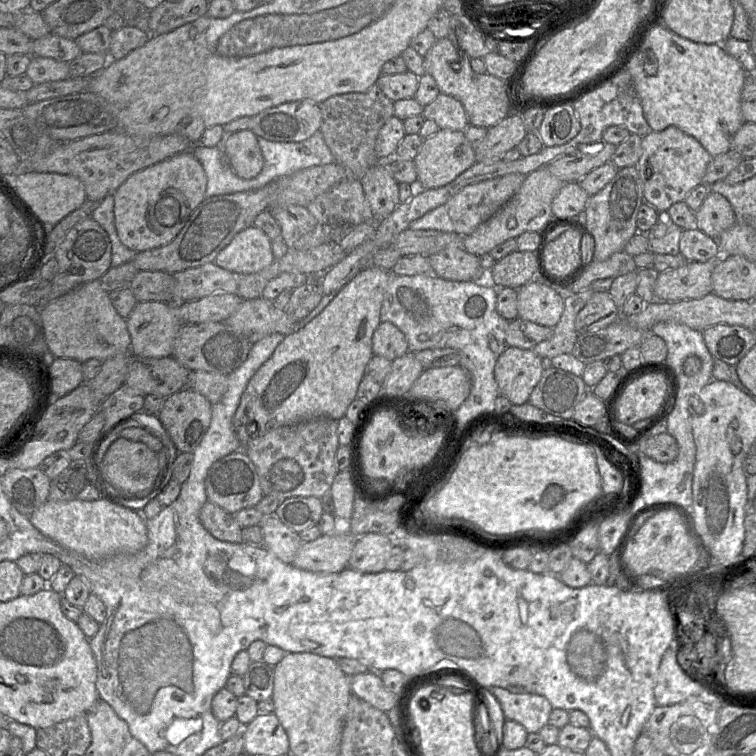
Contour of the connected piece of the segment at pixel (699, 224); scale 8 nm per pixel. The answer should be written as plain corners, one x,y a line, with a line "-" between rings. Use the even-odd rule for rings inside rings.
709,191
701,207
695,212
695,226
708,236
718,239
720,235
737,223
736,214
730,202
721,194

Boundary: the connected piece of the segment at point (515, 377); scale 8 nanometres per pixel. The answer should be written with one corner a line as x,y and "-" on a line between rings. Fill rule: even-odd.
506,347
494,368
499,393
512,404
527,403
541,378
545,362
533,349

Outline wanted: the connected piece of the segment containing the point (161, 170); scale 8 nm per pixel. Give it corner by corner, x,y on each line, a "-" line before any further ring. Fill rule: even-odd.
192,151
176,154
132,174
113,193
115,227
119,239
136,252
170,243
182,230
191,213
206,198
206,187
206,173

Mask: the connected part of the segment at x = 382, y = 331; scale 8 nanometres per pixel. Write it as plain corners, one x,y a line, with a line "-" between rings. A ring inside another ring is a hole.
381,322
372,338
373,354
391,361
409,352
405,334
391,322

